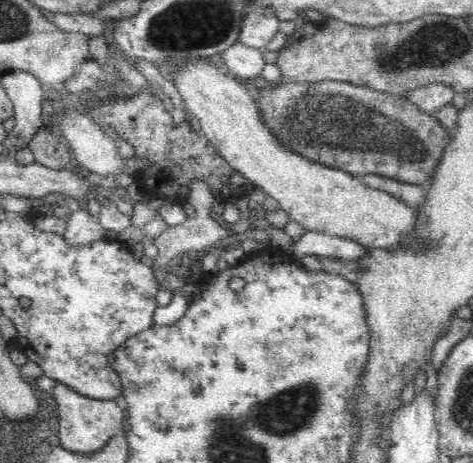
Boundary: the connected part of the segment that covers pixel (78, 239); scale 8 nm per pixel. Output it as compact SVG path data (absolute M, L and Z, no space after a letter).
M80 210L71 213L67 220L66 230L62 233L63 239L71 247L83 247L91 241L104 239L106 231L101 227L99 219L89 211Z

